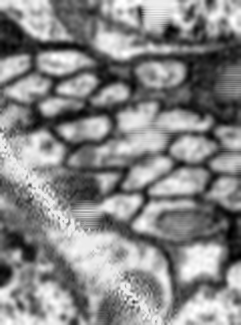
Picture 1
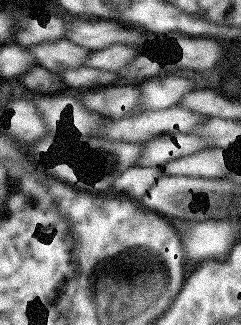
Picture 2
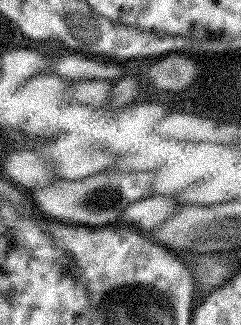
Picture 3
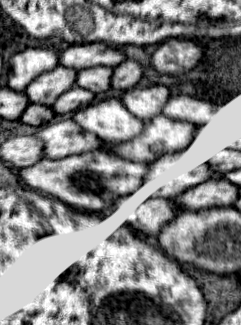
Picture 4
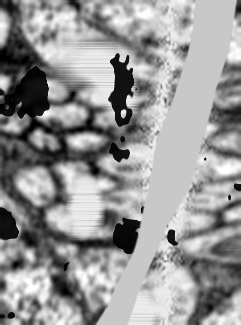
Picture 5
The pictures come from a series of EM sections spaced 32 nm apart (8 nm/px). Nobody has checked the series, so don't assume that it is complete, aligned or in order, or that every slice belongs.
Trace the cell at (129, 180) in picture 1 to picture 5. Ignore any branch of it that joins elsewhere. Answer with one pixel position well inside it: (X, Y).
(217, 197)

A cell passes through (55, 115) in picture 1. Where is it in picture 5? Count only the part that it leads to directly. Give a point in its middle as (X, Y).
(87, 141)

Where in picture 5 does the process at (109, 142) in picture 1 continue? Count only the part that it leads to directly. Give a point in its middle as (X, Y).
(210, 165)

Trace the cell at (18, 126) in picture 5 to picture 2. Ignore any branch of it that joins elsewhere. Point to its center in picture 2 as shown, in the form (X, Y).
(11, 62)

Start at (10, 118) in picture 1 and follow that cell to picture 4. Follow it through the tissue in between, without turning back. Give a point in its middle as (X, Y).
(41, 116)

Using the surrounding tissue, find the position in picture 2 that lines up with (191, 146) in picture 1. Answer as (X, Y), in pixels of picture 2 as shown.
(217, 131)

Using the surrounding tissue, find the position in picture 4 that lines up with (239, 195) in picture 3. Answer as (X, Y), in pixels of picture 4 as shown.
(225, 201)

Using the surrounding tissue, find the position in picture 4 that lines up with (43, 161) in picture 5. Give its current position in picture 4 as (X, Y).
(39, 132)

